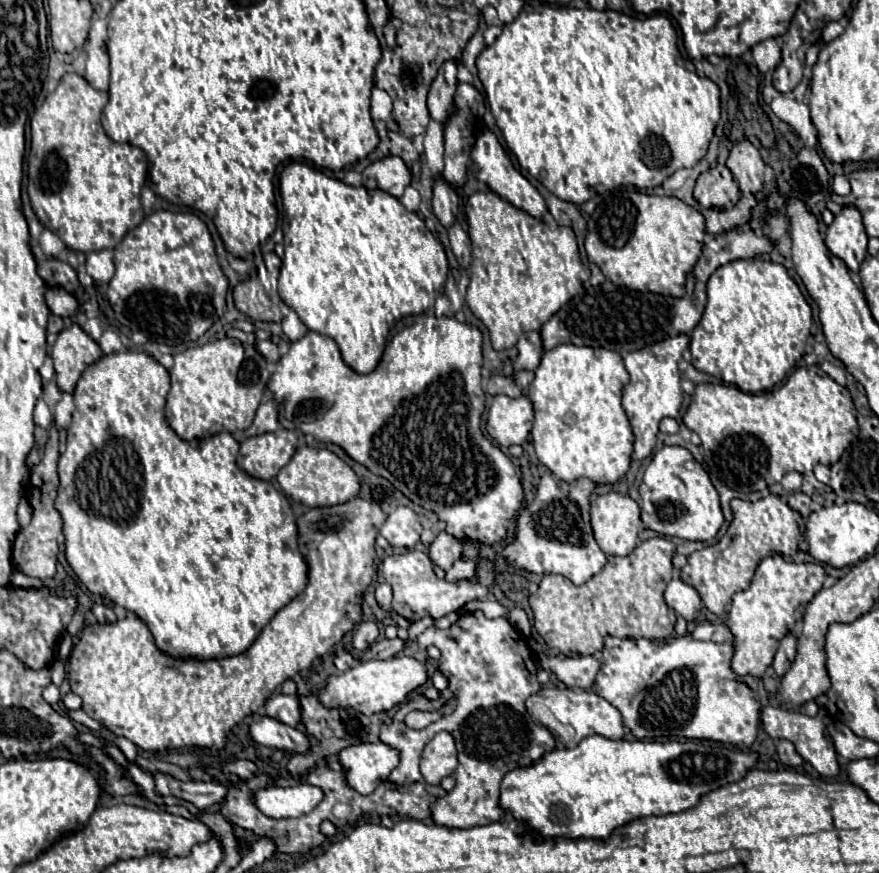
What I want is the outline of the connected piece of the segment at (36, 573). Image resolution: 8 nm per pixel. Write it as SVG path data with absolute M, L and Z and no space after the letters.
M53 427L51 437L45 445L45 455L39 465L31 469L31 479L27 487L27 499L33 507L33 519L31 523L17 533L17 539L13 543L13 565L23 571L29 577L37 577L41 581L51 579L55 575L55 565L57 565L57 553L59 545L57 539L61 537L61 515L53 507L57 489L59 489L59 477L57 477L57 459L59 459L59 433Z

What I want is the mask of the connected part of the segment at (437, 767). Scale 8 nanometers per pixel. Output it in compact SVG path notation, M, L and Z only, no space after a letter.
M437 733L421 753L421 775L425 783L439 785L441 779L453 775L457 767L457 749L449 733Z

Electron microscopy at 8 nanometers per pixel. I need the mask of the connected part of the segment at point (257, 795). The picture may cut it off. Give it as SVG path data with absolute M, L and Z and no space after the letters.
M297 783L291 787L269 785L251 793L257 809L269 817L301 817L323 801L323 791L315 785Z

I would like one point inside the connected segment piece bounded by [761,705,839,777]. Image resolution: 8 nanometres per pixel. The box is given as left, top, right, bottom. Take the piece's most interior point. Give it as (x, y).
(809, 735)

